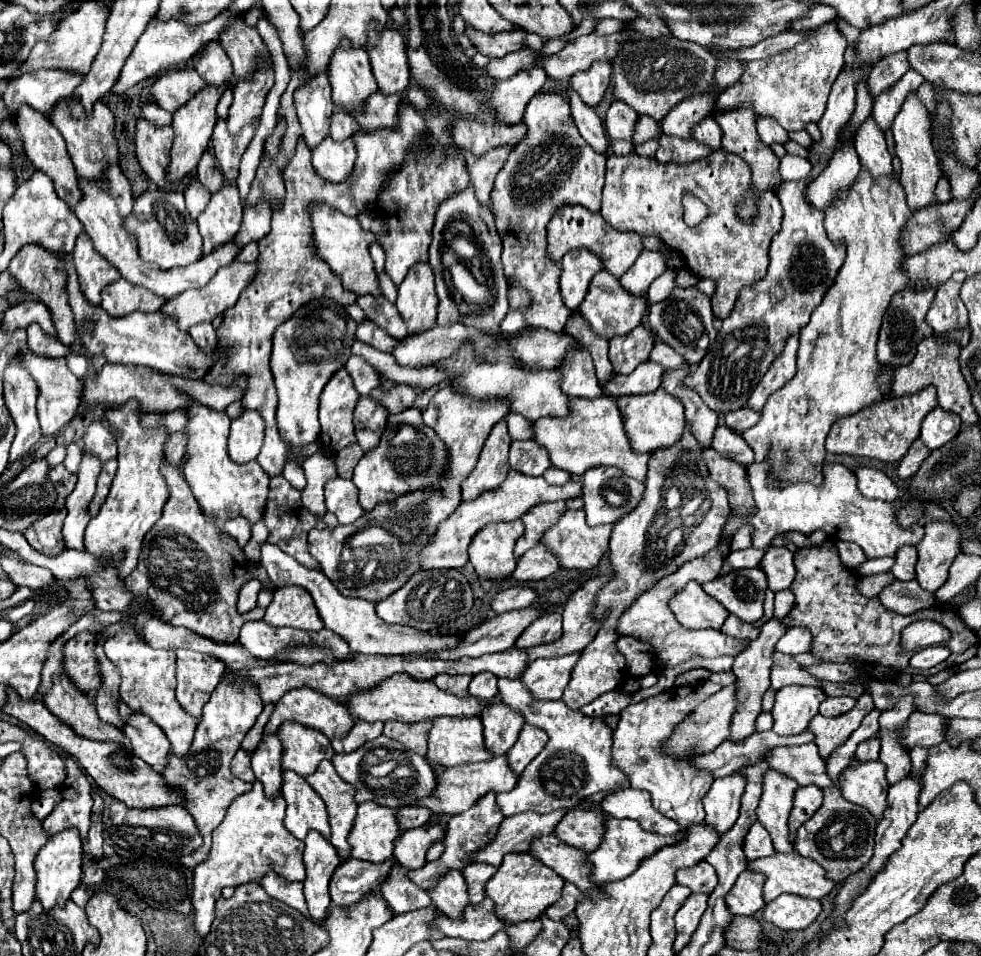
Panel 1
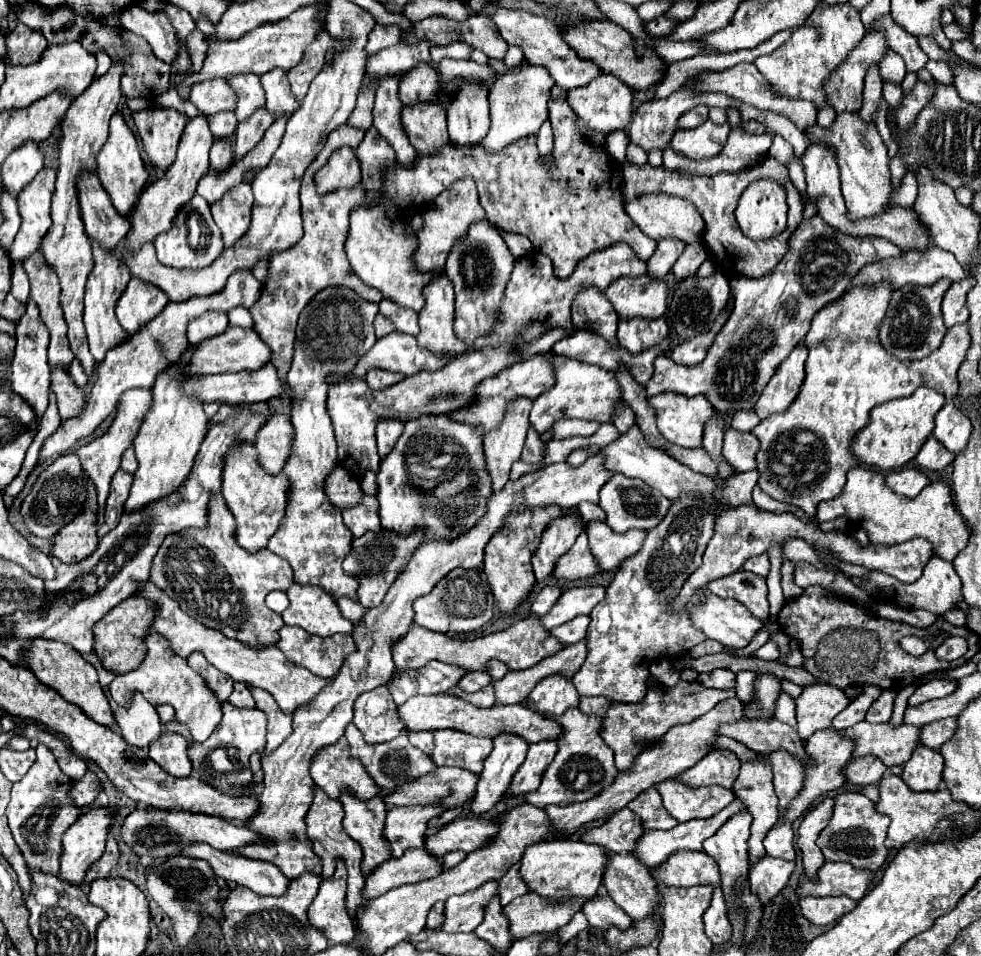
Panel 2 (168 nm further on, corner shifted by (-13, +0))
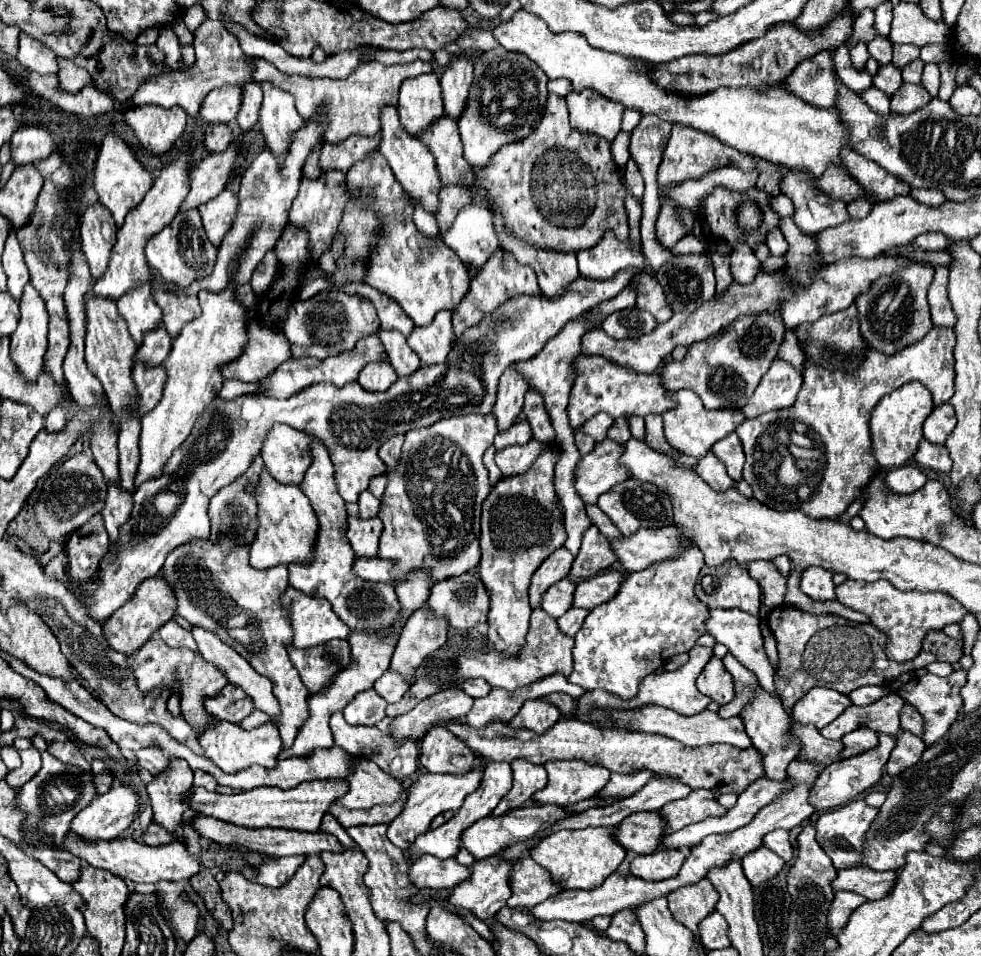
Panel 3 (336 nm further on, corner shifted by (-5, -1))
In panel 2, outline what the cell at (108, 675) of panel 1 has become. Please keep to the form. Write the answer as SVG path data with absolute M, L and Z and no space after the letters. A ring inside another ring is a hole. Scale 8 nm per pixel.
M139 692L131 694L127 706L115 706L115 720L121 728L121 736L131 746L147 748L149 742L163 732L155 708Z

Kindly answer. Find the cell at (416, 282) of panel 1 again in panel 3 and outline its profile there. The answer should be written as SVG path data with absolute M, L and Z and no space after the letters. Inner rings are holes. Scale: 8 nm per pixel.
M439 311L431 325L415 327L413 333L407 337L409 347L419 355L421 363L425 365L445 363L453 347L453 341L455 341L455 333L451 327L449 311Z

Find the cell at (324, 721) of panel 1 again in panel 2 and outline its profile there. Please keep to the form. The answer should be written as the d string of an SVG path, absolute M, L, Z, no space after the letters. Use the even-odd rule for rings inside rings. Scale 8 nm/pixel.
M141 582L135 596L141 596L155 606L157 614L151 622L151 630L161 634L163 638L167 638L167 642L175 654L181 654L185 658L191 652L201 652L217 670L225 672L233 680L241 680L255 688L267 690L275 698L275 702L279 704L283 714L293 714L299 706L307 706L307 702L311 702L315 698L315 694L319 694L323 690L323 686L331 684L331 678L319 678L305 668L289 664L289 660L283 656L283 652L275 646L267 646L267 650L251 650L251 646L243 646L243 642L239 642L235 638L227 638L219 630L211 630L211 628L203 626L201 622L195 622L195 618L187 616L179 608L179 604L175 600L171 600L167 594L163 594L163 590L159 590L153 582Z

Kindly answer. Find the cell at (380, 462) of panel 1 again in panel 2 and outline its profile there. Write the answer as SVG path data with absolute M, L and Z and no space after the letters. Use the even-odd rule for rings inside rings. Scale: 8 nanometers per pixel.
M433 414L415 418L405 424L401 438L391 454L381 460L377 472L381 526L399 534L423 526L427 538L451 538L461 534L473 528L485 512L487 498L493 492L487 476L481 430Z

